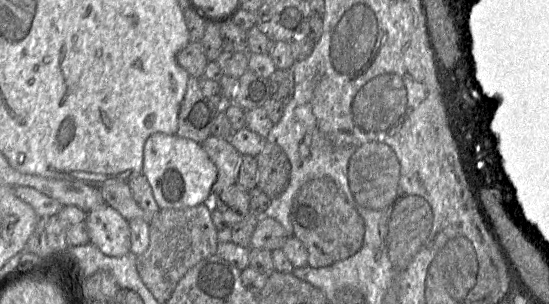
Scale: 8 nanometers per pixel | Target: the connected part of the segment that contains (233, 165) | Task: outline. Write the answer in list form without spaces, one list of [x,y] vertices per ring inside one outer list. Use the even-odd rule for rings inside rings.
[[[209,136],[201,146],[217,168],[212,196],[236,184],[242,156],[231,145],[229,138]]]

